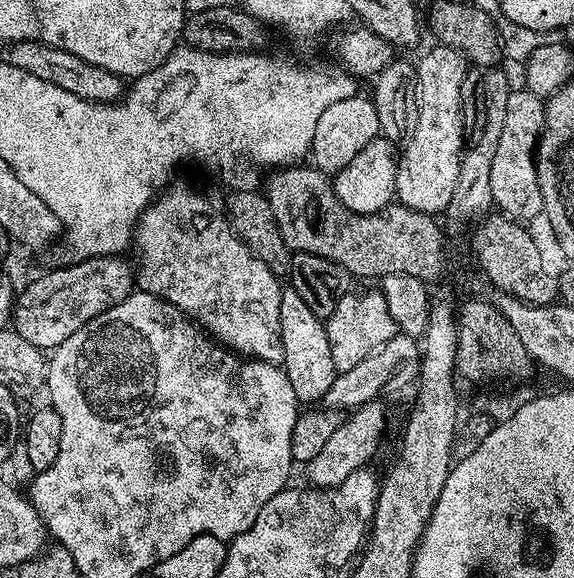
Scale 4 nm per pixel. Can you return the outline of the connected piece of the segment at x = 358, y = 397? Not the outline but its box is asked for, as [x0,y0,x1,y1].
[322,333,421,413]

